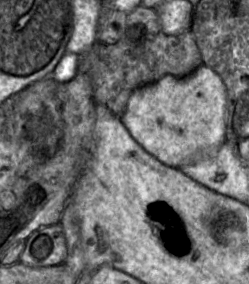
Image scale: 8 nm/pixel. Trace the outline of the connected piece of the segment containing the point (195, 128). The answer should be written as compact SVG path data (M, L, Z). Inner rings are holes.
M201 65L193 73L186 77L175 77L165 75L154 83L139 87L131 94L125 112L120 118L132 138L149 154L154 156L158 161L172 168L180 168L184 165L190 165L201 160L210 159L216 155L220 146L226 142L226 87L221 77L207 65Z

